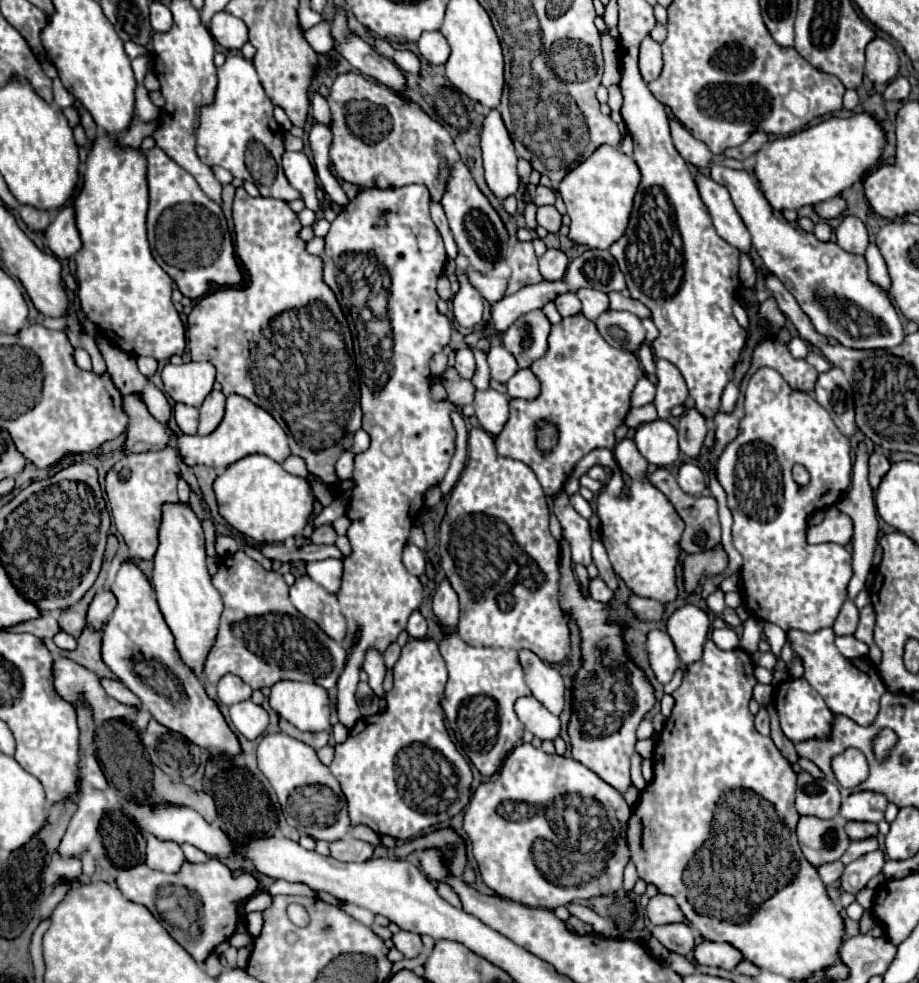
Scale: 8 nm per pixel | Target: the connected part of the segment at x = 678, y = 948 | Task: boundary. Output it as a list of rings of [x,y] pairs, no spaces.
[[[683,923],[657,925],[657,927],[651,927],[651,933],[671,953],[687,955],[695,947],[695,933],[691,927],[687,927]]]

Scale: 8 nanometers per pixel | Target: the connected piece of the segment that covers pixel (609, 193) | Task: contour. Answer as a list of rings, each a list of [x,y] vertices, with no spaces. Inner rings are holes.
[[[601,145],[587,161],[577,165],[561,183],[559,195],[571,217],[569,239],[589,249],[609,249],[629,223],[629,213],[641,181],[641,171],[633,157],[611,145]]]

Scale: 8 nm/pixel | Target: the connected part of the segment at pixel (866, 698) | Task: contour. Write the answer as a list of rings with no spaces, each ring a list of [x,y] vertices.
[[[831,627],[821,629],[817,633],[805,633],[791,629],[787,631],[787,641],[791,643],[791,649],[795,655],[803,661],[805,679],[809,685],[823,697],[827,707],[837,713],[853,719],[857,725],[871,725],[879,711],[879,699],[887,691],[885,683],[881,683],[881,677],[877,675],[877,667],[869,657],[857,657],[857,659],[845,659],[835,645],[835,633]]]

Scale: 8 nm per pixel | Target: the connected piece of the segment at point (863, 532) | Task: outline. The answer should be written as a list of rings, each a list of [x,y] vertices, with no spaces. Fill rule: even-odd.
[[[861,441],[855,449],[855,463],[853,463],[853,477],[851,477],[851,489],[835,503],[835,507],[843,513],[847,513],[853,523],[855,523],[855,533],[853,533],[853,577],[847,585],[847,595],[853,601],[857,597],[857,593],[865,587],[865,579],[867,573],[871,571],[871,561],[873,561],[873,553],[877,547],[877,535],[879,535],[879,527],[877,527],[877,509],[875,509],[875,501],[873,501],[873,489],[869,485],[869,453],[867,453],[867,445]]]

